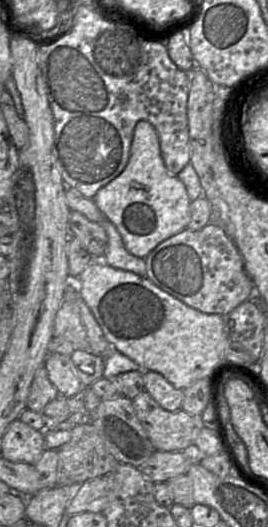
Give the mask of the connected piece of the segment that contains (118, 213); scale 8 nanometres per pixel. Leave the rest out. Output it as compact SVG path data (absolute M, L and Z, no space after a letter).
M139 121L134 129L130 158L124 171L102 187L93 198L97 208L122 237L125 248L145 259L161 242L188 227L190 204L185 185L169 173L161 155L159 136L148 121Z

